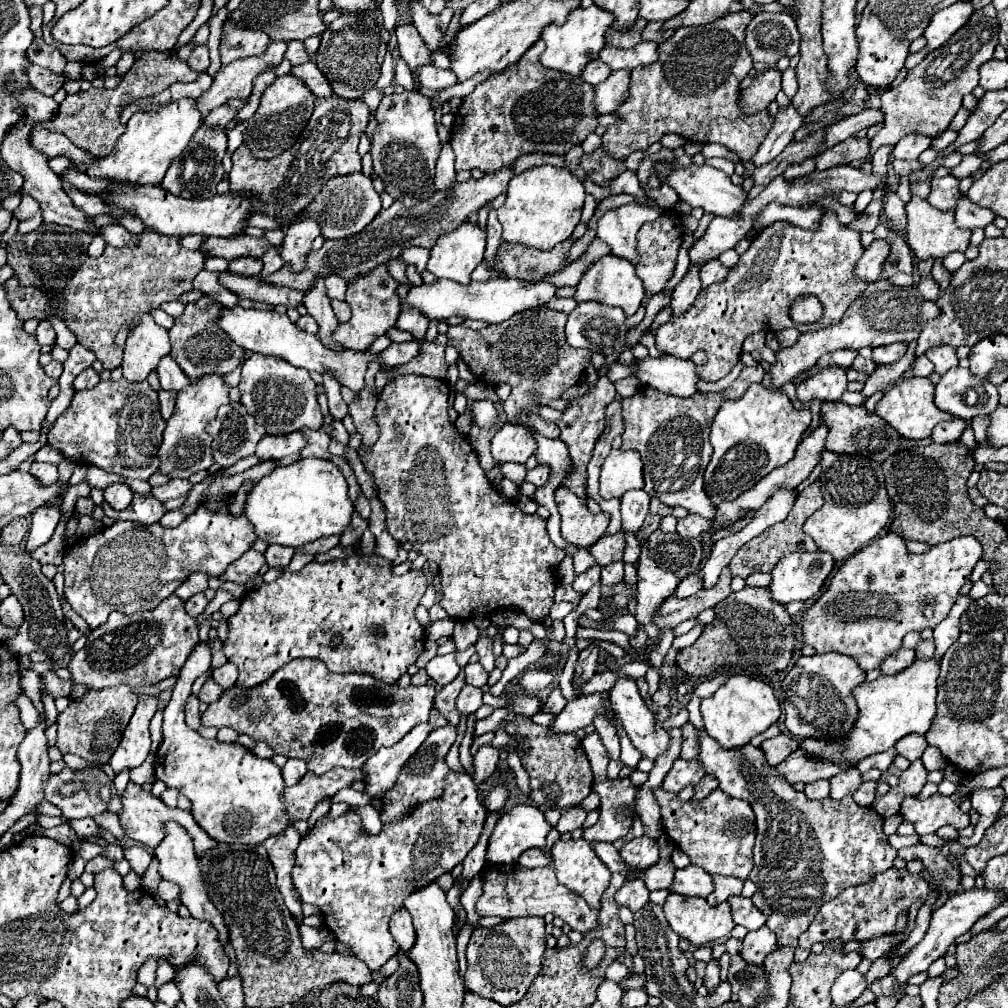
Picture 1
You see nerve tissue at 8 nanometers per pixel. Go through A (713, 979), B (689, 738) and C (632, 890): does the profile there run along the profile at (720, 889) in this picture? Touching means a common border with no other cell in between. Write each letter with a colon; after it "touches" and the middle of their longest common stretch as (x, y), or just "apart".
A: apart
B: apart
C: apart

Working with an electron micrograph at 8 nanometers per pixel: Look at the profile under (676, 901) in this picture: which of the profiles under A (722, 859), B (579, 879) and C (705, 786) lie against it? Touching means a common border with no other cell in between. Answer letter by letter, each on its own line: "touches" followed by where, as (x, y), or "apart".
A: apart
B: apart
C: apart

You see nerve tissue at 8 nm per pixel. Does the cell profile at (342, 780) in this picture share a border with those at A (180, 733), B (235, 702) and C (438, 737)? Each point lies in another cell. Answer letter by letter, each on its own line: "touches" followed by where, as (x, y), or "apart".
A: touches (285, 806)
B: touches (334, 769)
C: apart

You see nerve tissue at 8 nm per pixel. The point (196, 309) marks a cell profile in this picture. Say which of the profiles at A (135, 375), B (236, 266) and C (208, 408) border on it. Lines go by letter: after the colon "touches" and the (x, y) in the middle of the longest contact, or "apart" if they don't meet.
A: touches (169, 341)
B: apart
C: touches (211, 373)

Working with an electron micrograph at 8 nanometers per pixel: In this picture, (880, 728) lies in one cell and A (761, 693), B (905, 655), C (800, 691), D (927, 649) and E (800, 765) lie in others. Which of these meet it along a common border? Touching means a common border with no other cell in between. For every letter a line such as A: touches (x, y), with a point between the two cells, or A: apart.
A: apart
B: touches (899, 672)
C: touches (852, 721)
D: touches (925, 660)
E: touches (822, 760)

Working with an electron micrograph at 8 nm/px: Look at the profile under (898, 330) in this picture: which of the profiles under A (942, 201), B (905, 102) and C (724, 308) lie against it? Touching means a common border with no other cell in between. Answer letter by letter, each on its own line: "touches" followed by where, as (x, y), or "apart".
A: apart
B: apart
C: touches (843, 314)

